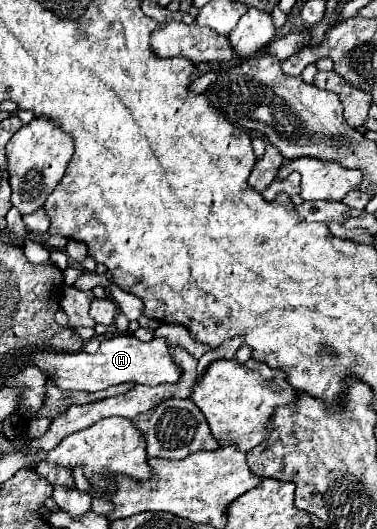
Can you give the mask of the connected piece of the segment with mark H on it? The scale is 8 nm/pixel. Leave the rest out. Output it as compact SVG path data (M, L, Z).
M118 335L100 343L94 355L86 351L78 353L56 353L56 351L36 351L28 357L28 365L36 365L42 371L50 373L50 379L62 389L70 391L102 391L110 385L118 383L142 383L142 385L160 385L160 383L176 383L182 375L178 363L170 355L170 345L166 339L138 341L134 335Z

